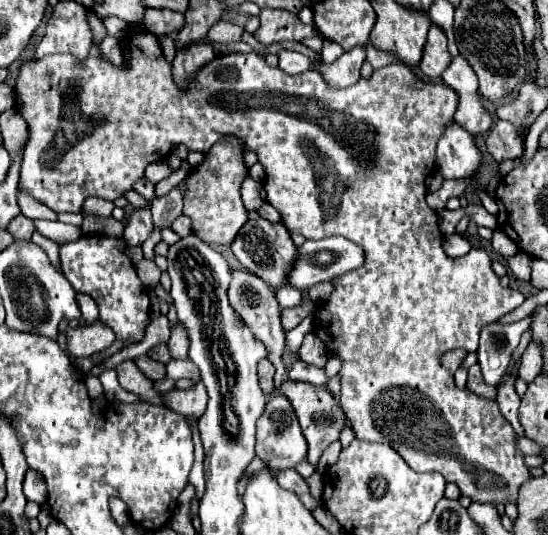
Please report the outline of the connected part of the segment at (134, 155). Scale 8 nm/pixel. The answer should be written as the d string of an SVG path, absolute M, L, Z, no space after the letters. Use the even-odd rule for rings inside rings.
M134 30L126 34L126 50L128 50L128 62L124 66L114 66L106 56L88 56L86 60L76 60L72 54L56 54L56 56L44 56L40 60L26 60L22 62L16 78L16 110L22 114L30 128L30 138L24 148L22 156L22 170L20 170L20 188L26 190L30 196L36 200L44 202L50 206L54 212L80 212L82 202L88 196L96 196L102 200L116 200L124 196L128 190L134 190L134 184L144 178L144 170L148 164L164 160L172 152L174 146L186 144L188 150L192 152L202 152L206 154L212 144L220 138L220 134L236 134L244 138L246 148L254 150L258 154L258 160L266 168L266 178L264 178L264 190L266 190L266 200L282 214L282 224L296 234L302 234L308 240L322 240L328 236L344 236L346 240L358 244L364 250L364 264L358 270L352 270L348 274L342 274L340 278L332 280L334 290L330 298L322 304L316 306L314 312L314 332L316 336L324 342L326 350L342 360L342 368L338 372L340 376L340 408L350 420L350 426L356 434L358 440L366 442L388 442L392 448L398 450L398 454L408 462L408 466L416 472L440 472L446 482L454 482L460 492L472 502L490 502L490 504L506 504L508 500L516 502L518 498L518 488L522 482L530 478L528 468L522 462L522 454L516 448L516 432L514 428L506 422L506 418L500 414L498 404L492 400L478 398L470 390L460 390L454 384L454 376L442 366L440 358L454 350L454 348L478 348L478 334L484 326L490 322L496 322L500 316L506 312L512 312L524 302L524 294L518 290L512 290L510 286L504 288L498 280L498 276L492 272L490 266L490 256L484 250L476 250L476 254L464 254L458 258L446 256L442 250L442 232L438 228L438 216L432 208L428 208L424 196L426 196L426 186L424 180L434 172L434 162L436 162L436 142L444 130L444 126L454 118L456 106L458 106L458 94L446 86L440 80L420 80L408 66L404 64L390 64L380 70L374 70L370 78L360 78L356 84L348 88L334 88L326 84L324 76L318 72L304 72L290 76L280 68L270 68L264 62L264 56L258 52L250 54L216 54L214 60L204 64L186 84L186 88L180 88L174 80L172 74L172 64L166 60L162 46L158 42L158 36L148 32L148 30Z

